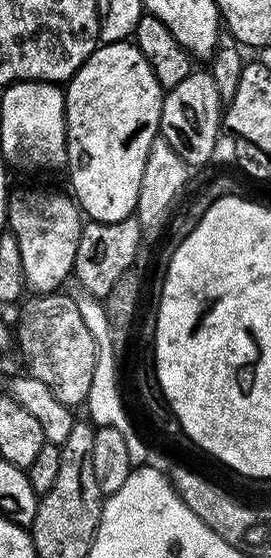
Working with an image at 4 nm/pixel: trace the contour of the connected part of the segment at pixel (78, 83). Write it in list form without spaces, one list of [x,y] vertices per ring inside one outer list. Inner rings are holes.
[[[131,40],[115,41],[109,45],[101,44],[88,58],[71,81],[67,82],[64,89],[64,128],[66,130],[66,170],[68,169],[68,181],[72,184],[71,196],[80,207],[81,214],[88,221],[98,223],[118,223],[133,216],[138,203],[138,191],[142,187],[142,171],[146,171],[146,155],[150,155],[150,147],[160,131],[160,108],[164,102],[160,81],[156,78],[157,70],[151,61],[142,55],[142,51]]]

